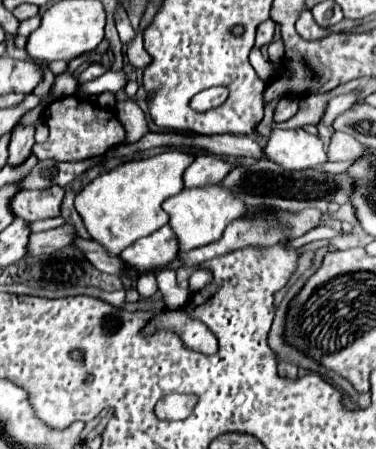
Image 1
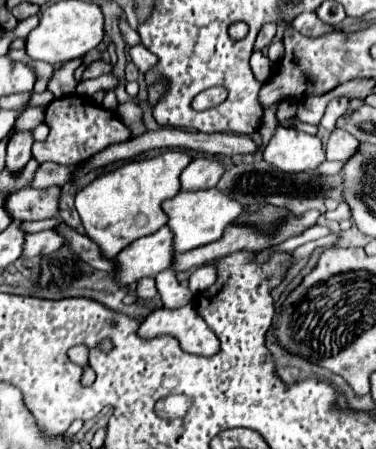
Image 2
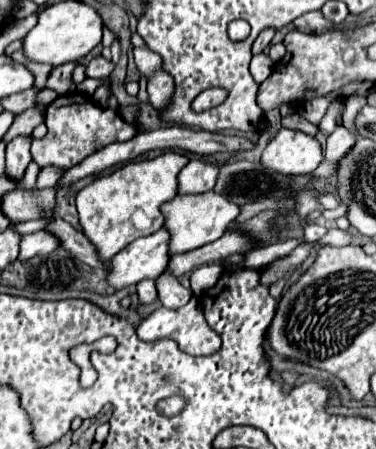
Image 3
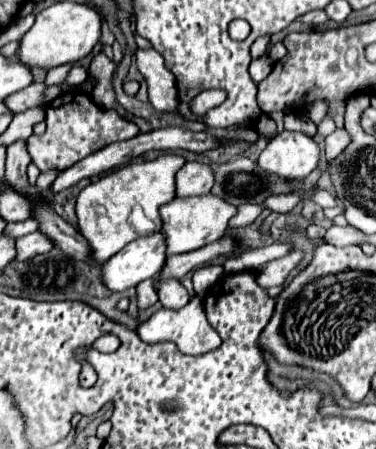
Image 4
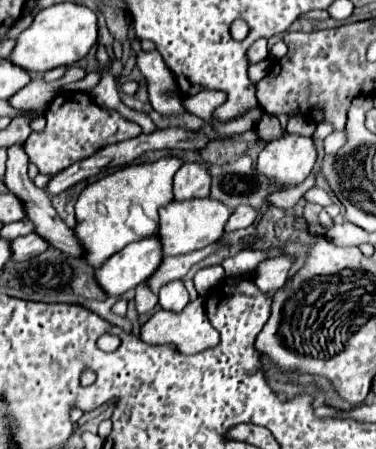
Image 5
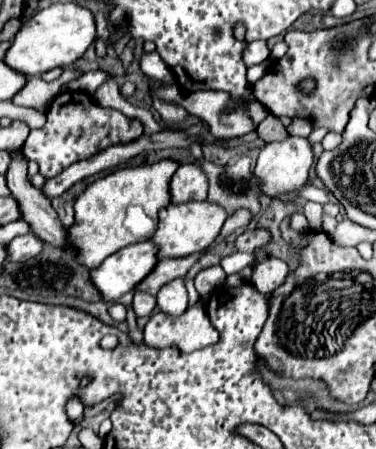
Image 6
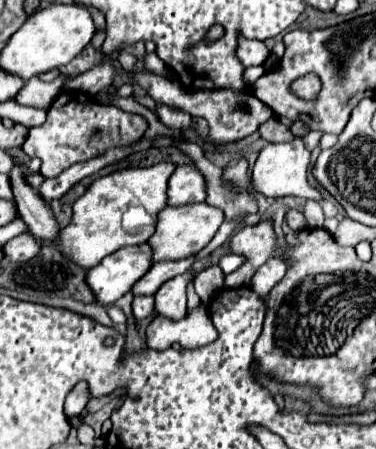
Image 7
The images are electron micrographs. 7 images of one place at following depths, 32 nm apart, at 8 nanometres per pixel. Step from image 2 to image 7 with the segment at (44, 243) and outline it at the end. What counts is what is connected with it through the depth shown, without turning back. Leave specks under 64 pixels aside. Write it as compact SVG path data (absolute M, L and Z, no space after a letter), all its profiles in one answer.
M22 234L4 244L4 258L8 262L26 262L40 252L40 242L32 234Z

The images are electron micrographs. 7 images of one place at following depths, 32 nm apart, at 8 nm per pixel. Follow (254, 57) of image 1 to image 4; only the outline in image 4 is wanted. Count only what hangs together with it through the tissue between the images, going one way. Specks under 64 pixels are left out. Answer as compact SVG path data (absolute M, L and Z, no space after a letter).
M260 56L260 58L252 60L252 64L250 64L250 76L252 76L252 80L256 84L262 82L270 72L272 72L272 60L270 60L270 56Z

